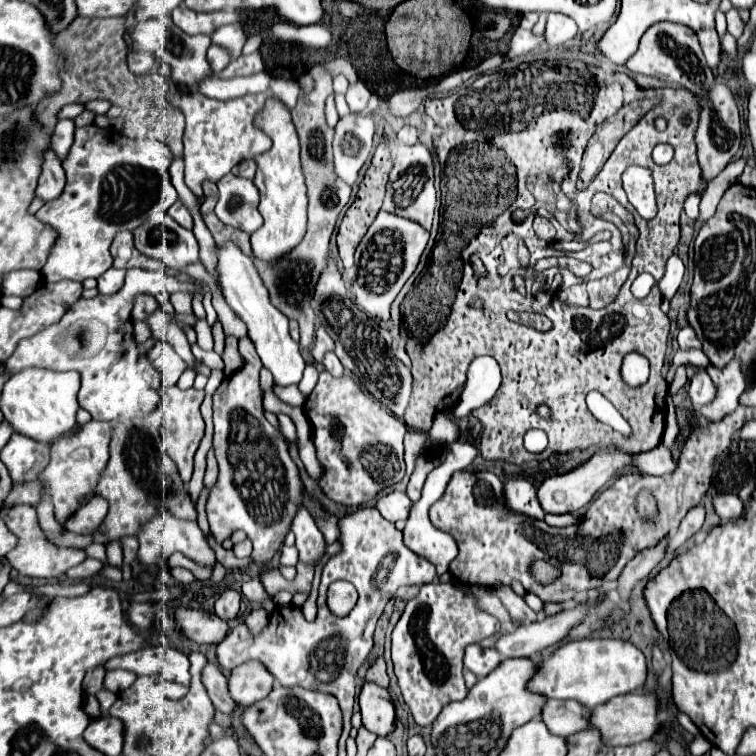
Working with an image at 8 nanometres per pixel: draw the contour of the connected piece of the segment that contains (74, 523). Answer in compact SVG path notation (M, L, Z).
M95 495L83 509L79 509L67 523L65 529L79 535L91 535L99 529L107 515L107 499Z

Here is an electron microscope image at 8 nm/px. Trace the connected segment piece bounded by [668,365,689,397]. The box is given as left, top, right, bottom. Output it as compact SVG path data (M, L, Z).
M682 365L677 368L675 378L673 382L669 385L668 394L673 397L676 393L688 382L688 377L686 374L686 366Z

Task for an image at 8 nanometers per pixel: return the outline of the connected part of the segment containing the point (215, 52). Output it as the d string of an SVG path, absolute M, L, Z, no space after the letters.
M211 43L211 45L209 45L209 51L207 51L207 61L209 61L209 65L211 65L213 71L221 71L221 69L225 69L227 63L231 61L231 53L229 53L227 49Z

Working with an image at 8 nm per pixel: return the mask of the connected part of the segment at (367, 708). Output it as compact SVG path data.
M365 683L363 691L359 693L359 705L361 705L361 715L363 715L363 725L371 733L385 737L393 731L395 707L387 689L375 683Z

